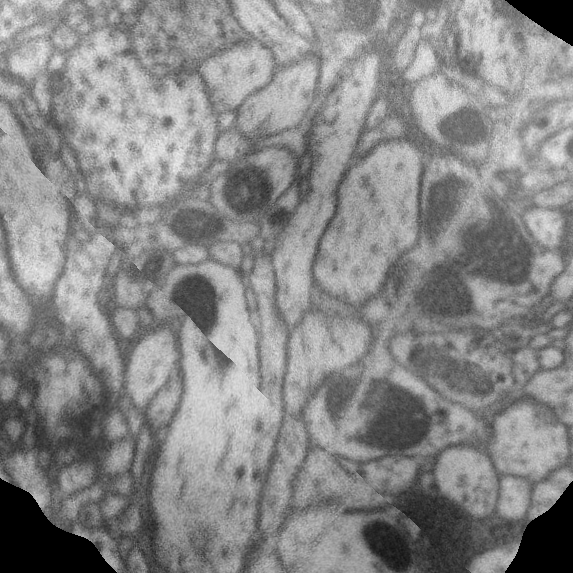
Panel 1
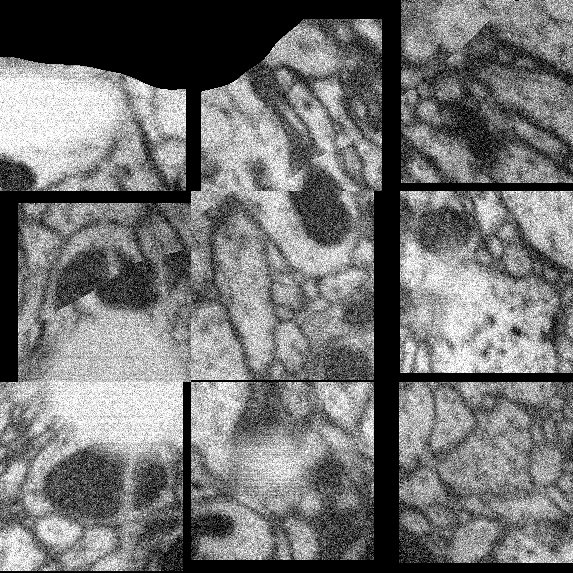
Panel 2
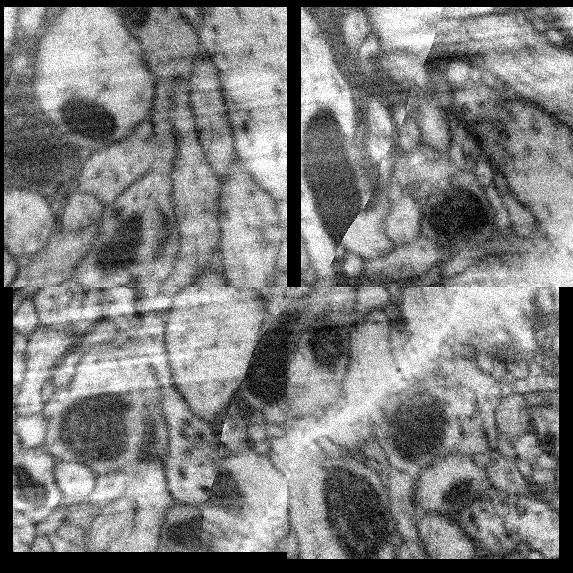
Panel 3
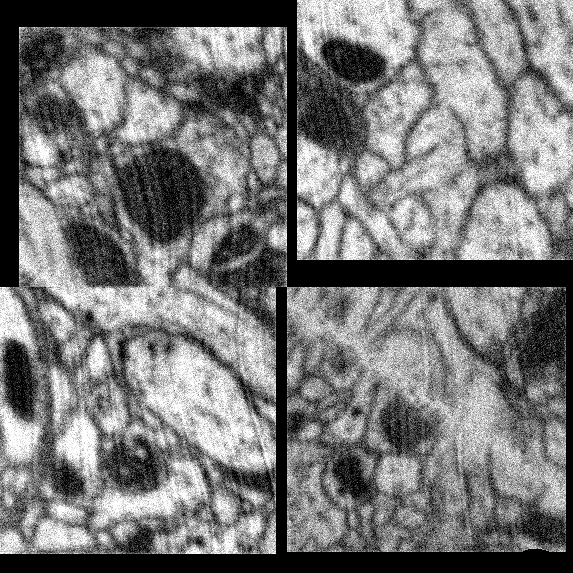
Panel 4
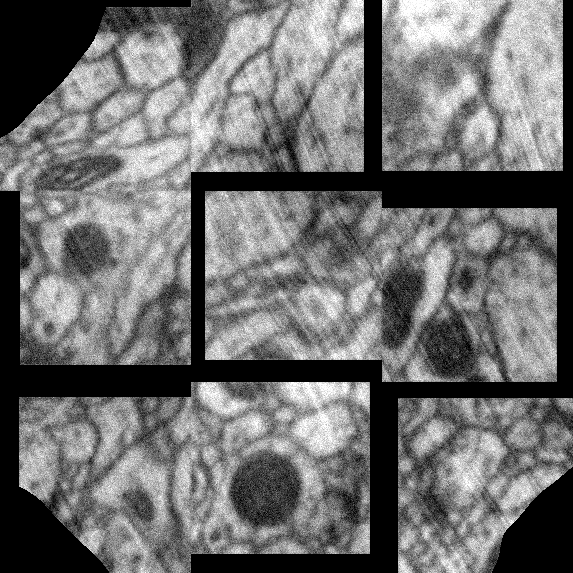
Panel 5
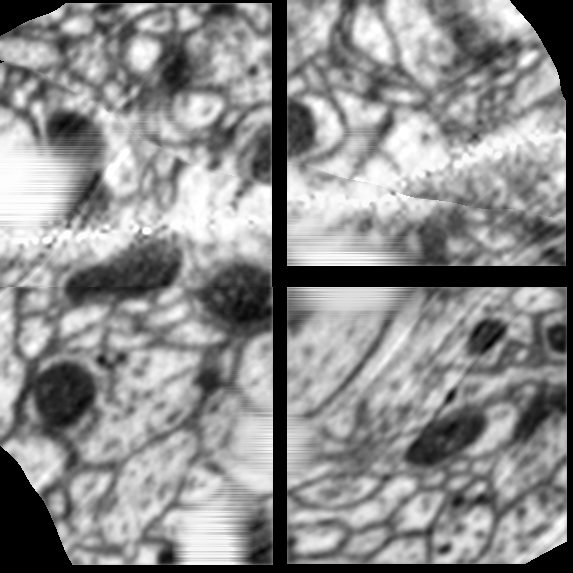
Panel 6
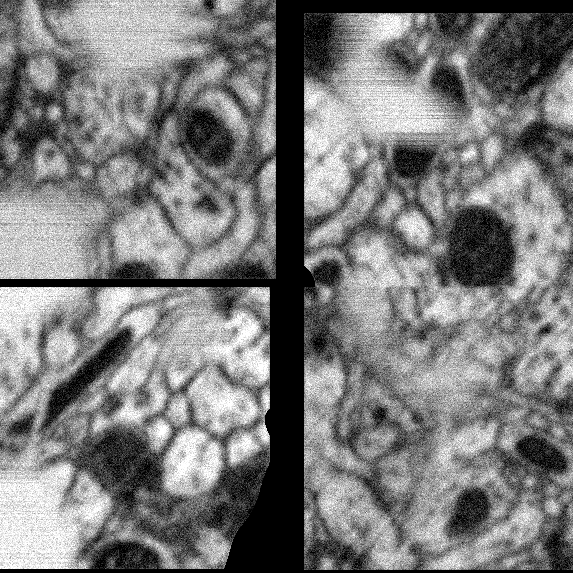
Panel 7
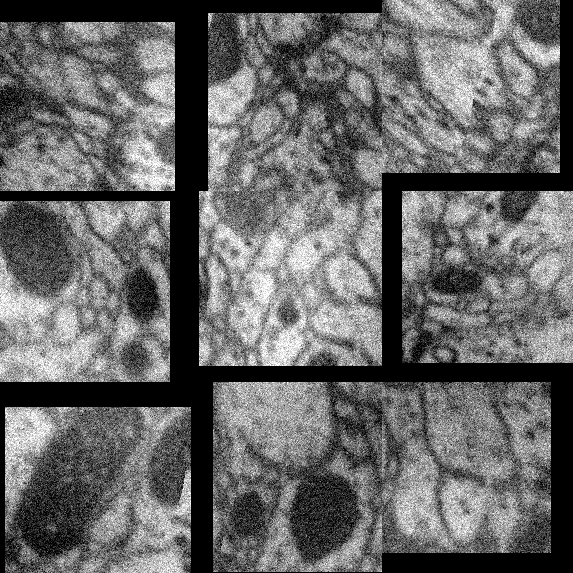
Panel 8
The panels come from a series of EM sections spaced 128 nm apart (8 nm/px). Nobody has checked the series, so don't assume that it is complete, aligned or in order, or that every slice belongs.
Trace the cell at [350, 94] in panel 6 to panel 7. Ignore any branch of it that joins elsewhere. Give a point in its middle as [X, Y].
[242, 80]

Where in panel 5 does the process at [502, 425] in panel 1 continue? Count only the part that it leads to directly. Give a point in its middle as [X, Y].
[85, 85]

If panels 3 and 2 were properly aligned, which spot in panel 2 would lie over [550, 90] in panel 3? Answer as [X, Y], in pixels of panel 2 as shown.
[524, 99]

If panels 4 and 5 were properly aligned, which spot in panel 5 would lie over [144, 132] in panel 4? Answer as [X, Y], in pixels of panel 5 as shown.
[298, 446]

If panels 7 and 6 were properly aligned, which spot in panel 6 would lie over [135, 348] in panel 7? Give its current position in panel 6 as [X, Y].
[383, 471]

